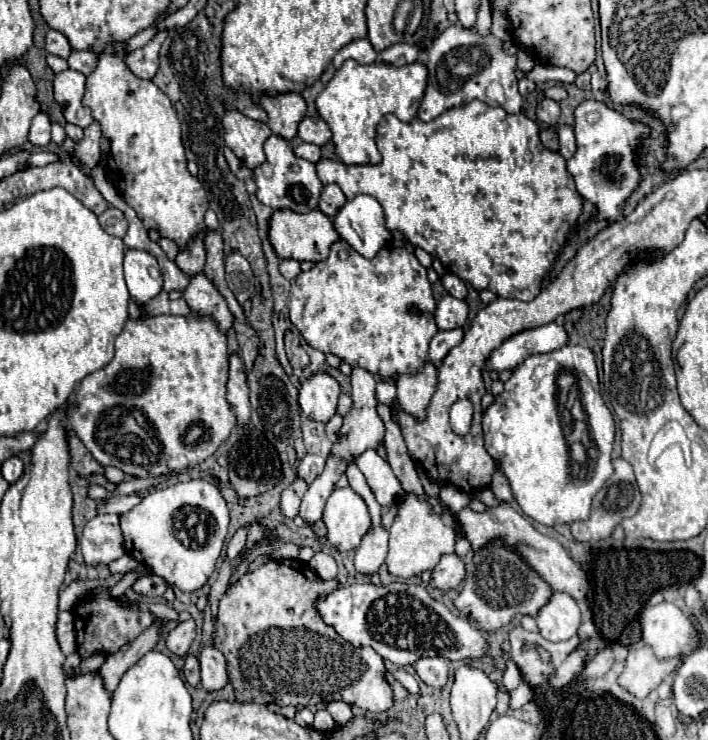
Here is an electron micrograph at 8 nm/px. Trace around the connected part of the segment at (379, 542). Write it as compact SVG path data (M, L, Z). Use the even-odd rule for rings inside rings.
M383 526L371 528L357 548L355 554L355 570L359 574L375 574L387 556L387 530Z

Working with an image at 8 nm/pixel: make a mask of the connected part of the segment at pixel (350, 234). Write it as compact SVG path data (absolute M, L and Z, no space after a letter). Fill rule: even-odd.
M355 196L337 212L333 224L339 236L361 256L373 258L391 240L381 204L373 196Z

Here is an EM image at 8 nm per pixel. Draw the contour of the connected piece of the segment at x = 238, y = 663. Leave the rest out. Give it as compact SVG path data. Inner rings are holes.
M271 560L255 572L243 574L235 582L235 586L229 586L227 594L219 602L213 646L221 650L227 660L227 672L235 692L235 702L315 706L319 702L327 704L333 700L343 700L369 712L385 712L391 708L393 692L383 676L383 658L369 646L355 648L345 642L331 626L321 620L315 608L315 600L331 594L335 588L339 588L337 580L321 580L301 560Z

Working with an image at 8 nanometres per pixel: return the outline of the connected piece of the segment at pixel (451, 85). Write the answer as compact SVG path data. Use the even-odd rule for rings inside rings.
M449 26L439 38L433 40L429 48L429 62L427 62L429 82L427 82L425 98L419 108L419 118L429 122L439 114L443 114L445 110L453 106L461 106L463 102L471 102L473 98L487 102L485 88L493 80L497 80L505 88L505 96L507 96L505 110L509 114L519 114L523 100L517 90L517 76L515 76L517 52L519 48L511 40L507 40L503 46L503 42L493 34L479 36L473 28Z

